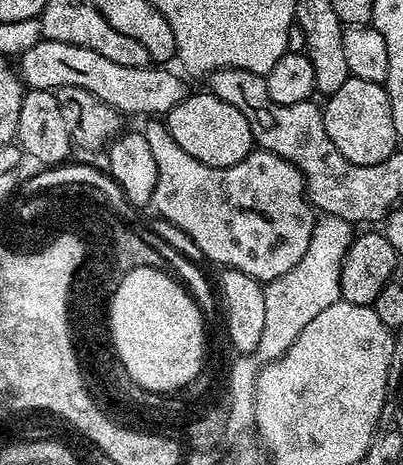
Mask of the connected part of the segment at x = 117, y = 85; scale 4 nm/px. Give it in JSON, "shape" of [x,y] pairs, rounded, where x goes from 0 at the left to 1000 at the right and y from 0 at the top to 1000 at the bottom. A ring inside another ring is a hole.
{"shape":[[[97,82],[89,97],[62,103],[55,116],[42,120],[40,151],[62,185],[87,196],[134,196],[154,185],[189,185],[213,191],[238,211],[266,222],[273,230],[315,247],[372,247],[362,252],[407,252],[447,217],[457,217],[467,202],[462,178],[432,153],[412,153],[409,142],[375,140],[367,144],[330,144],[328,140],[288,140],[288,131],[268,131],[268,123],[248,123],[233,105],[208,105],[194,97],[169,97],[159,88],[129,88],[127,84]]]}

